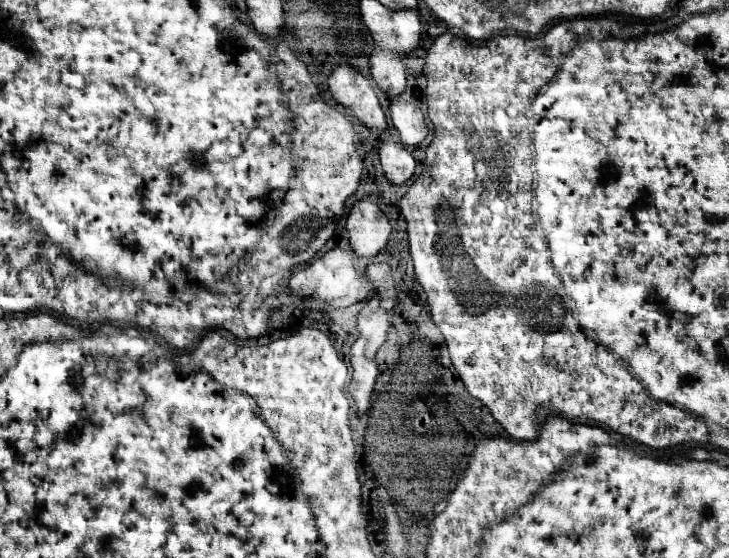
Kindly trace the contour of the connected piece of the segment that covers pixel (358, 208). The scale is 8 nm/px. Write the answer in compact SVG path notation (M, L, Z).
M358 201L348 213L346 235L358 257L374 257L388 243L392 225L384 211L372 201Z

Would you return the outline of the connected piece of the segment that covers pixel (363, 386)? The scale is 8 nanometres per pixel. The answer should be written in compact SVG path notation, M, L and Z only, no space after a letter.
M360 337L350 351L350 363L354 369L352 381L350 381L350 395L356 403L356 415L364 415L370 409L370 399L378 377L376 363L364 357L364 345L366 345L366 339Z

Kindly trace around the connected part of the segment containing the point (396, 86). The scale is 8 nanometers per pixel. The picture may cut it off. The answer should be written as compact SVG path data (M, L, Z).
M374 47L370 65L372 65L370 69L372 79L388 97L396 97L406 89L406 69L402 55Z

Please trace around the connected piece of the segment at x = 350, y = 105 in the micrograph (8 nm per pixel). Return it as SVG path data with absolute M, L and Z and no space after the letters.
M348 65L336 67L328 77L328 89L334 101L346 107L362 125L366 125L368 129L376 129L378 133L388 129L384 111L370 79L360 75L356 69Z

